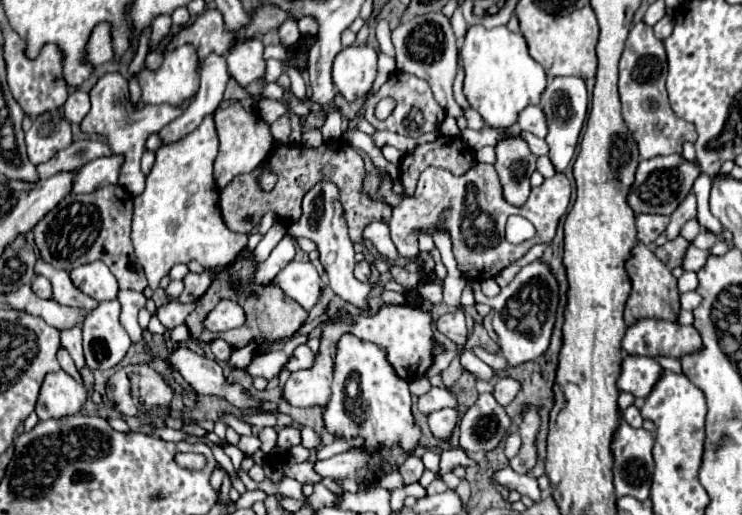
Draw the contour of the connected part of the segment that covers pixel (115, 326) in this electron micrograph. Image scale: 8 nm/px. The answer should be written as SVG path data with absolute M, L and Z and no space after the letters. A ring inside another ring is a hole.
M117 299L101 301L83 321L85 363L91 369L111 369L123 361L131 347L131 337L119 323L121 305ZM105 341L105 343L93 343Z

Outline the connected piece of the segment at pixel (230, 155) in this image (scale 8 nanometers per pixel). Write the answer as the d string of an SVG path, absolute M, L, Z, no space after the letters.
M235 103L233 107L227 107L227 109L217 109L215 123L217 123L217 135L219 135L221 145L219 145L219 155L215 159L215 173L213 175L215 175L217 187L223 189L225 185L231 183L231 179L235 175L249 173L255 167L259 167L269 157L269 153L275 145L275 139L271 135L269 125L261 119L259 111L257 109L247 111L241 103Z

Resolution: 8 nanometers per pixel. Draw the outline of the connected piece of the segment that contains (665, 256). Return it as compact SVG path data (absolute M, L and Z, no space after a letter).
M677 237L673 241L667 241L663 247L657 247L655 249L655 255L669 267L669 269L675 269L683 263L683 257L685 257L685 251L691 243L683 237Z

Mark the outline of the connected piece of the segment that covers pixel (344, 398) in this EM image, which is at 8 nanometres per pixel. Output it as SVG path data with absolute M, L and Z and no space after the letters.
M345 333L335 351L335 379L333 379L333 393L331 401L325 409L325 425L331 433L339 437L365 437L365 449L375 451L377 443L385 443L387 449L401 445L403 449L413 449L421 437L419 427L415 425L415 419L411 415L411 393L405 379L401 379L393 367L387 361L386 352L383 348L364 340L360 340L351 333Z

